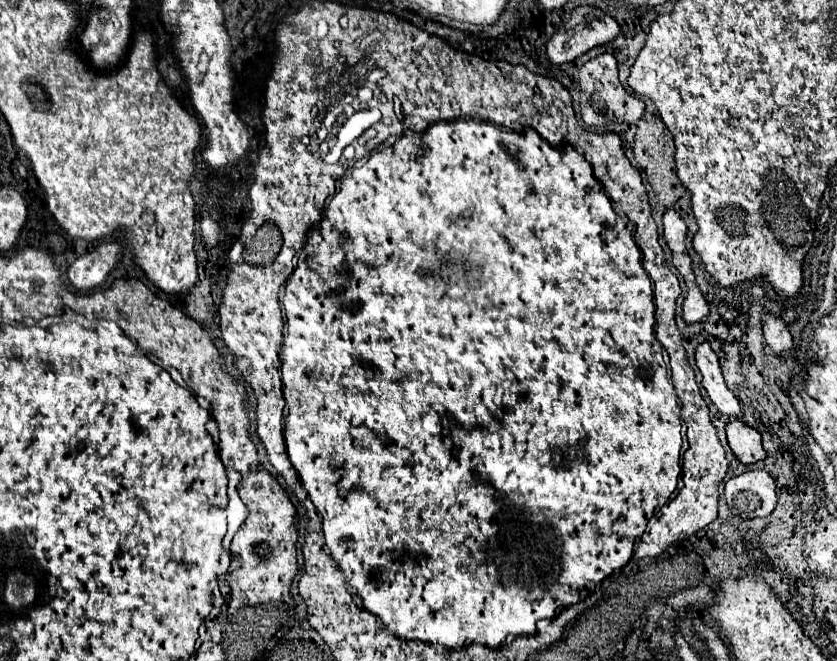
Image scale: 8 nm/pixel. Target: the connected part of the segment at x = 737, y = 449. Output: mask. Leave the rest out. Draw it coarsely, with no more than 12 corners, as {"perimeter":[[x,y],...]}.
{"perimeter":[[741,419],[725,425],[727,443],[741,463],[765,459],[761,435]]}

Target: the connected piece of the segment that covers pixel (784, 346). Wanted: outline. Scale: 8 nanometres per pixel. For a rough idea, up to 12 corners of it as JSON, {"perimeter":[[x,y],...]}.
{"perimeter":[[761,313],[765,343],[771,351],[793,349],[781,317]]}

